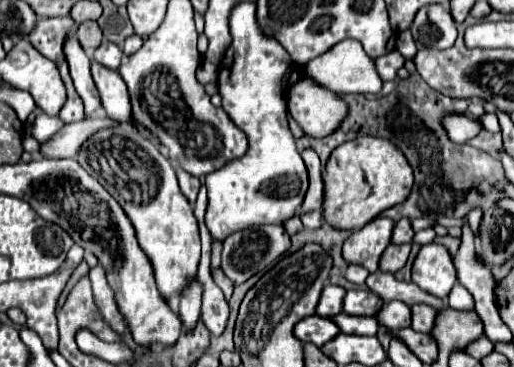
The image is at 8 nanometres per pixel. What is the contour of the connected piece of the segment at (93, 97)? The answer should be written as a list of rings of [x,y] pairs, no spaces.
[[[73,35],[67,39],[65,53],[67,53],[67,63],[69,63],[69,69],[71,69],[71,77],[73,77],[75,89],[77,89],[77,93],[79,93],[79,97],[83,99],[85,115],[89,117],[95,109],[101,107],[99,91],[95,89],[93,77],[91,77],[91,71],[89,71],[89,57],[87,57],[87,53],[81,49],[79,41],[73,39]]]

